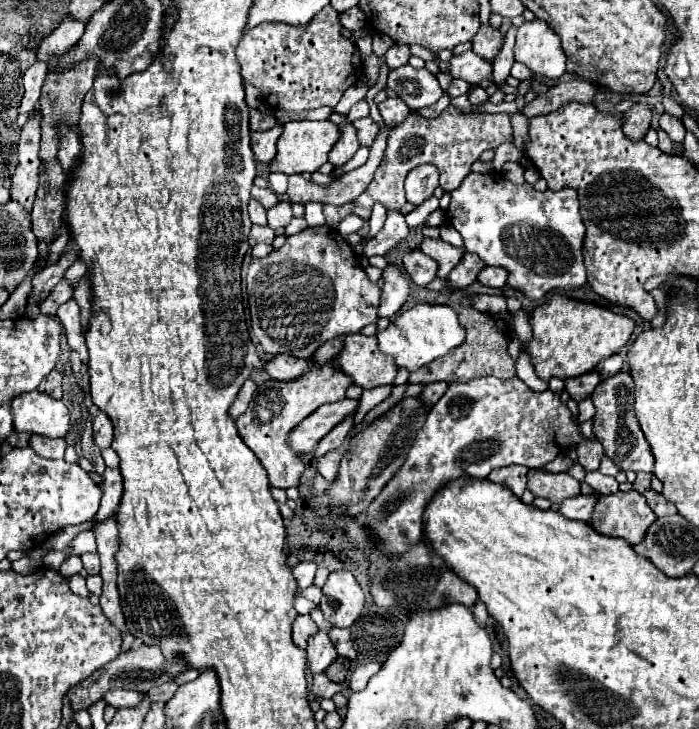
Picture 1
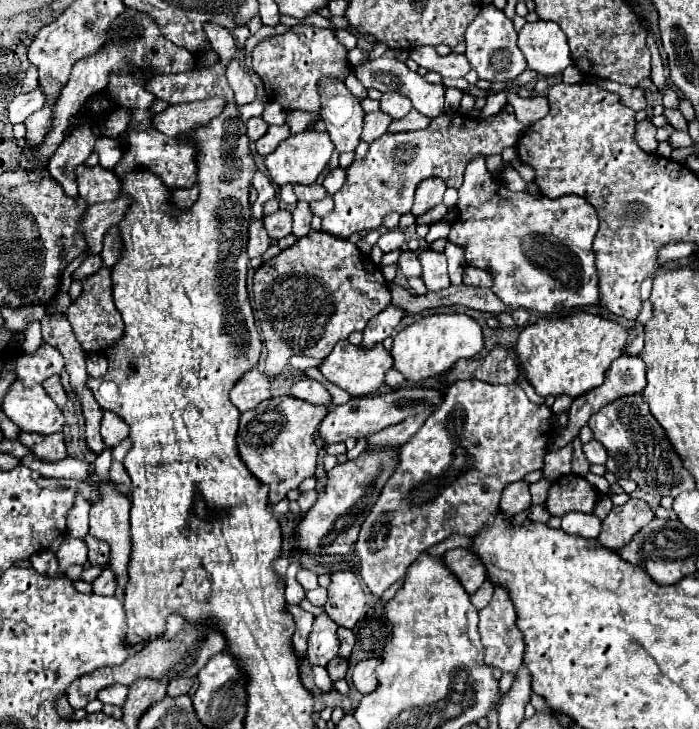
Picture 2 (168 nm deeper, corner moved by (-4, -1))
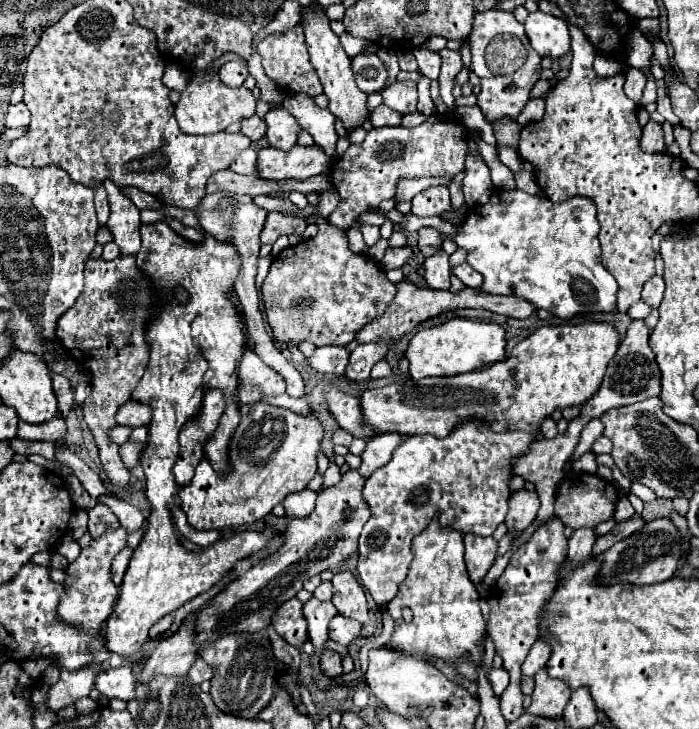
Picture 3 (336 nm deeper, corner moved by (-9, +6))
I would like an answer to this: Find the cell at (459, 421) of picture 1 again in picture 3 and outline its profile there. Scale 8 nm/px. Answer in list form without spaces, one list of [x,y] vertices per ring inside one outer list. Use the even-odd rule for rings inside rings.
[[[469,419],[459,421],[443,439],[433,435],[405,437],[391,461],[377,469],[363,489],[371,517],[359,537],[357,573],[377,605],[389,603],[395,597],[413,561],[413,537],[417,537],[433,517],[439,519],[441,527],[451,527],[459,533],[493,535],[507,515],[507,499],[511,495],[509,481],[515,475],[511,473],[511,461],[523,457],[537,435],[539,429],[507,429],[497,433],[489,421]]]

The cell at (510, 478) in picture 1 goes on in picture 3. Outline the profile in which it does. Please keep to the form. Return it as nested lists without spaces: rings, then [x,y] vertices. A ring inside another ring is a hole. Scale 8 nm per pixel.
[[[527,489],[513,491],[509,497],[509,511],[505,517],[509,531],[515,531],[517,535],[525,531],[537,517],[537,511],[539,511],[539,495],[535,491]]]

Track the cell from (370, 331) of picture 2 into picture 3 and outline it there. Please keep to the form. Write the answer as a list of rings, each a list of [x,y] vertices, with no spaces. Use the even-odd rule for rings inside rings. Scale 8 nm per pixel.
[[[373,341],[367,345],[357,345],[357,349],[351,353],[349,357],[349,365],[345,375],[349,379],[369,379],[369,373],[373,369],[373,365],[381,359],[385,359],[385,355],[389,353],[389,345],[387,341]]]

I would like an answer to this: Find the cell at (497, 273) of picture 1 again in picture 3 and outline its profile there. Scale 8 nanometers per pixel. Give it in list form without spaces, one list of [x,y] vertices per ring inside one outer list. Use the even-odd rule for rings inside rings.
[[[463,263],[463,265],[455,267],[455,269],[451,269],[451,273],[457,275],[467,287],[481,287],[481,283],[483,283],[483,275],[477,273],[475,269],[471,269],[469,263]]]

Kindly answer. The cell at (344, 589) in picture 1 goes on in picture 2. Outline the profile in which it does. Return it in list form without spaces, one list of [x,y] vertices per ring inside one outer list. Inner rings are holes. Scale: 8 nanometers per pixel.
[[[334,572],[332,584],[328,586],[326,614],[346,628],[354,628],[356,622],[366,614],[366,594],[360,578],[354,572]]]

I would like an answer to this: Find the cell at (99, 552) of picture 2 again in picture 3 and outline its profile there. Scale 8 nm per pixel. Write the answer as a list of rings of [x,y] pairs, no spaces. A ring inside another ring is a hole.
[[[97,505],[89,511],[89,535],[101,537],[103,533],[111,533],[119,529],[119,519],[113,515],[113,511],[105,505]]]

